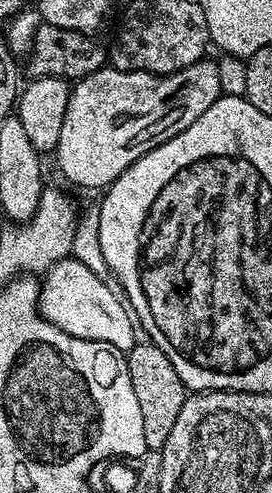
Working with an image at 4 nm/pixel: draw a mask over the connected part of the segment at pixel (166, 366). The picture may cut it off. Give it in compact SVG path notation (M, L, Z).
M148 340L138 341L130 348L125 363L131 372L131 388L135 388L135 397L139 399L139 412L143 415L145 448L161 451L187 397L183 380L179 380L179 372L175 372L171 360L163 356L163 348Z

